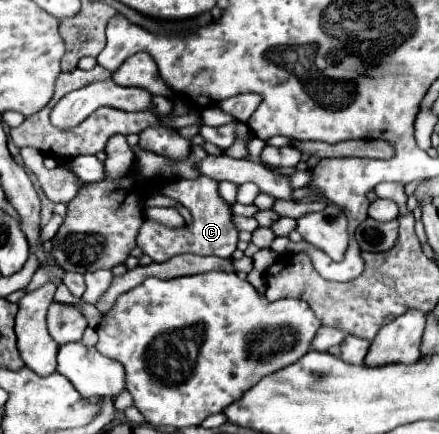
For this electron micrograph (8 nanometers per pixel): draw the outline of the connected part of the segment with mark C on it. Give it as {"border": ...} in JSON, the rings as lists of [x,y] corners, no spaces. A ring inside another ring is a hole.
{"border":[[[205,176],[193,178],[193,180],[181,178],[181,180],[175,180],[171,184],[165,184],[163,196],[169,196],[177,202],[183,202],[183,206],[191,212],[193,220],[191,220],[191,224],[185,224],[181,228],[169,228],[169,226],[161,225],[151,218],[145,218],[145,224],[143,224],[136,239],[136,244],[143,250],[143,254],[151,256],[153,262],[165,262],[171,256],[185,254],[185,252],[199,254],[199,256],[207,256],[207,254],[231,256],[233,254],[233,250],[237,248],[237,244],[233,246],[233,238],[237,238],[239,232],[231,222],[229,204],[223,202],[221,196],[217,194],[215,180],[205,178]]]}

